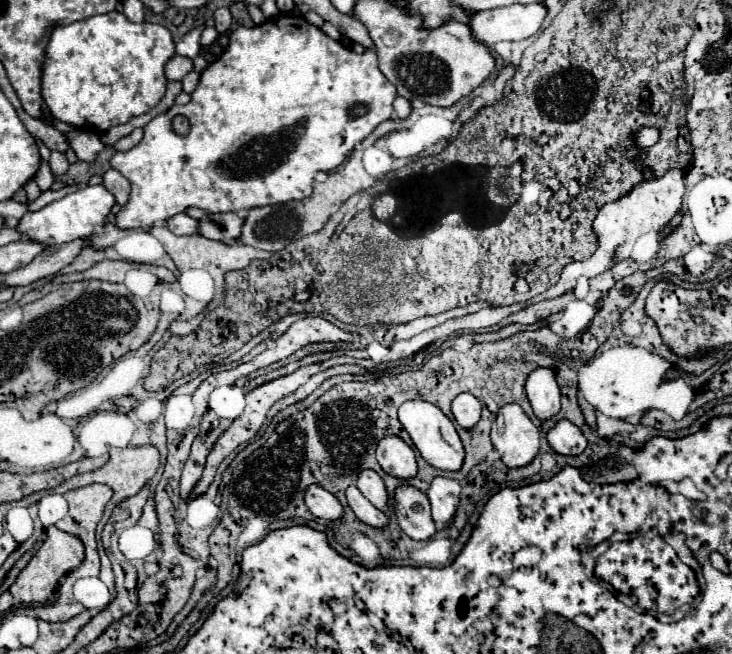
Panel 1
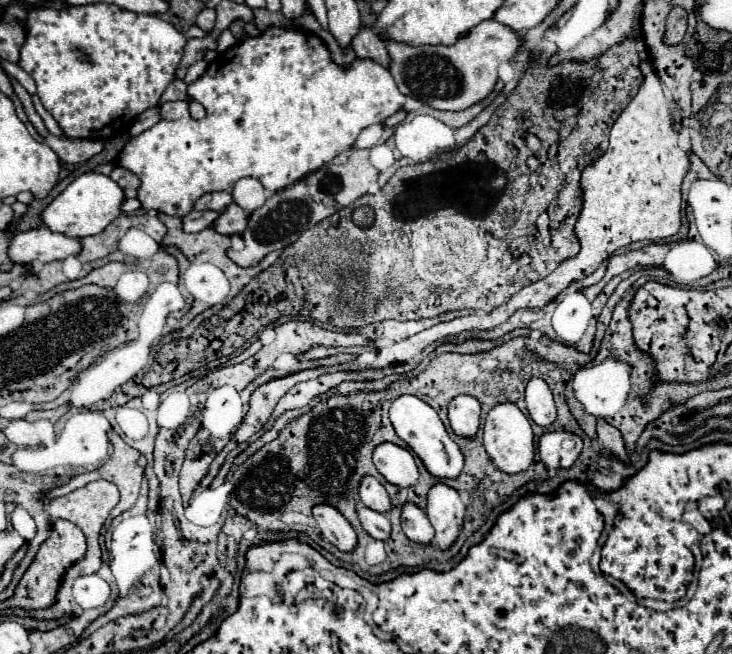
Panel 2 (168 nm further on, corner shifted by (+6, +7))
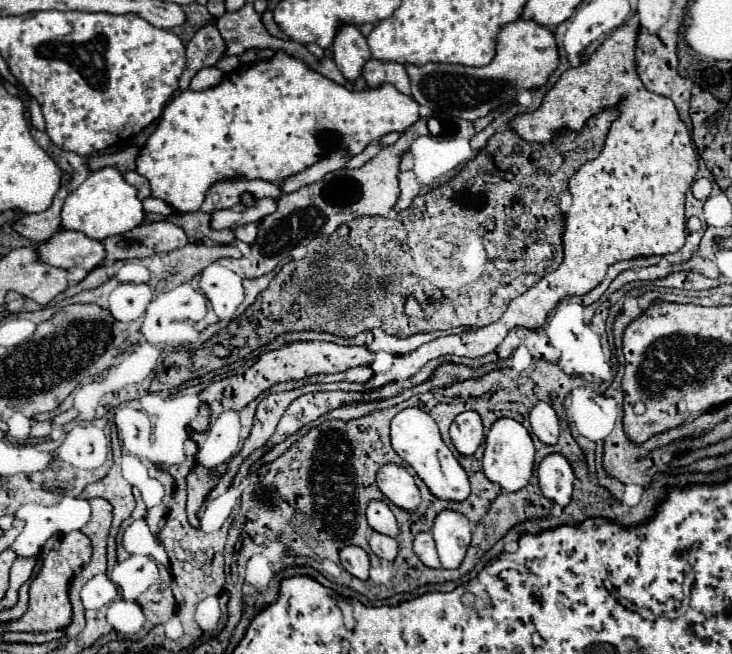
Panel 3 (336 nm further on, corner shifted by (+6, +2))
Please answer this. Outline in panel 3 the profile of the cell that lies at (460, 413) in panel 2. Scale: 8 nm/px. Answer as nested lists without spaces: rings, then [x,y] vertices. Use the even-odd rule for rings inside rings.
[[[464,411],[460,413],[450,427],[450,437],[460,455],[474,455],[480,443],[484,441],[484,431],[482,431],[482,419],[474,411]]]

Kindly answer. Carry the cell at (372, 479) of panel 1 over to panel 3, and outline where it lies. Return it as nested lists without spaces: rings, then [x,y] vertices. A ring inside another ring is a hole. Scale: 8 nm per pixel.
[[[370,501],[368,509],[366,509],[366,517],[370,527],[376,533],[388,535],[388,537],[396,537],[398,535],[398,525],[396,525],[396,517],[390,511],[390,507],[382,501]]]

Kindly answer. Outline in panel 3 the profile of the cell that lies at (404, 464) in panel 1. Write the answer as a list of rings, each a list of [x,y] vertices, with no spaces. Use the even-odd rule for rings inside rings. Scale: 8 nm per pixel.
[[[394,463],[380,467],[376,473],[376,485],[400,509],[416,511],[420,505],[420,491],[414,483],[414,477],[404,467]]]

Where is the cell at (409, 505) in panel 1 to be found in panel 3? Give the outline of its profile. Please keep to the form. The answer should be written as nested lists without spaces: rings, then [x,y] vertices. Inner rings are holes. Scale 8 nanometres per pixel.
[[[418,533],[414,539],[414,553],[420,557],[420,561],[430,567],[430,569],[438,569],[440,561],[436,555],[436,547],[434,547],[434,539],[430,533]]]

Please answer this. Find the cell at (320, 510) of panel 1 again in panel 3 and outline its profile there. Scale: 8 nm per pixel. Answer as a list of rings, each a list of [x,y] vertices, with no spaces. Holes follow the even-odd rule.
[[[346,547],[346,549],[342,549],[340,551],[340,563],[342,563],[342,567],[350,575],[354,575],[354,577],[358,577],[362,581],[368,579],[370,561],[368,561],[368,555],[366,555],[364,549],[358,549],[358,547]]]

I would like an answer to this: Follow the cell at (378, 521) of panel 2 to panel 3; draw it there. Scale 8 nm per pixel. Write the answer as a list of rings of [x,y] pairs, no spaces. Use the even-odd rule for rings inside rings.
[[[376,531],[370,537],[370,547],[378,555],[378,559],[382,559],[382,561],[394,561],[396,555],[398,555],[398,543],[396,543],[396,539],[380,535]]]

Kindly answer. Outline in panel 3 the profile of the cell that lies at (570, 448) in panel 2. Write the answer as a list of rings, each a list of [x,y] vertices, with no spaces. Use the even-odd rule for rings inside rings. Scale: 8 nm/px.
[[[558,453],[544,457],[538,467],[538,485],[546,499],[558,503],[564,509],[572,501],[574,473],[570,463]]]

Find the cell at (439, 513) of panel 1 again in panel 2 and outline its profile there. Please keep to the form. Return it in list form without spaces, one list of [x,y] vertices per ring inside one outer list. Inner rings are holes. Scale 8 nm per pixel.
[[[438,482],[430,488],[426,514],[436,530],[434,542],[438,544],[438,548],[446,550],[458,538],[460,528],[462,528],[464,510],[466,506],[462,504],[458,490],[454,490],[452,486]]]

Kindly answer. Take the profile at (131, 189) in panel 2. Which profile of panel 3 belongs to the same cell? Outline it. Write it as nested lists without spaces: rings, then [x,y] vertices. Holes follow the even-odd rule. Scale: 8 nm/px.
[[[128,171],[124,177],[126,177],[126,181],[130,181],[130,185],[134,185],[134,187],[138,189],[138,197],[140,197],[140,199],[150,197],[150,183],[146,181],[146,177],[142,177],[142,175],[136,173],[136,171]]]

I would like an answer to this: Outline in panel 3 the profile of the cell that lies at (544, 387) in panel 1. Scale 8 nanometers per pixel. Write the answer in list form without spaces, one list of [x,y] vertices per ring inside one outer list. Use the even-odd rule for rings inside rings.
[[[540,401],[532,413],[530,413],[530,427],[534,431],[534,435],[546,443],[546,445],[556,445],[558,443],[558,435],[560,435],[560,423],[558,417],[554,413],[554,409]]]

